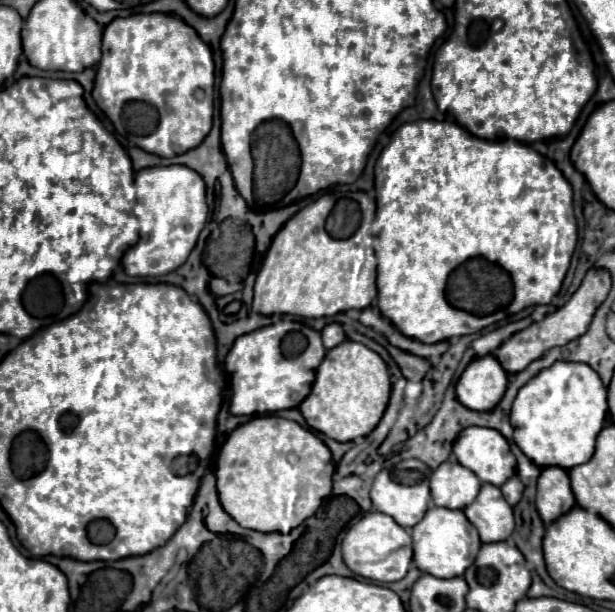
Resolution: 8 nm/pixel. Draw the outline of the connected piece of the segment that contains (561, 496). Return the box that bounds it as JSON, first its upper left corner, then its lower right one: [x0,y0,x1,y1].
[537,466,575,522]

